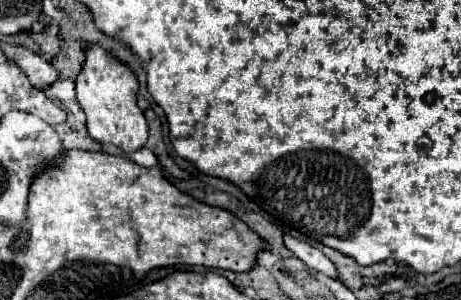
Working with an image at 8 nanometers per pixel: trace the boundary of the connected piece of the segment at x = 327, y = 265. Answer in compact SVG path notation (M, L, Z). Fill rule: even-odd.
M282 235L282 239L284 239L284 245L290 247L290 251L292 251L298 259L302 259L308 267L312 267L312 269L318 271L318 273L324 273L324 275L330 277L330 279L336 279L336 277L338 277L338 271L336 271L334 263L332 263L322 251L318 251L316 247L308 245L308 243L304 243L304 241L294 239L292 235Z

